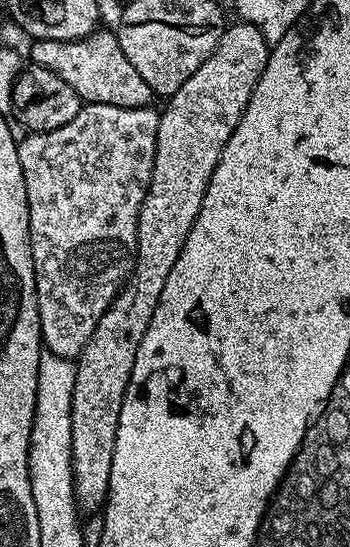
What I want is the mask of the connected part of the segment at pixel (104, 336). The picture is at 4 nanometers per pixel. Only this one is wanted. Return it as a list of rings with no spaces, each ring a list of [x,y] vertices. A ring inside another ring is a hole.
[[[236,21],[233,27],[232,24],[225,26],[220,44],[210,53],[210,57],[206,57],[206,61],[202,61],[202,65],[198,65],[196,72],[176,90],[160,111],[154,169],[148,192],[142,201],[142,209],[138,213],[136,261],[120,294],[114,297],[106,313],[102,313],[98,325],[94,325],[94,333],[90,333],[90,341],[86,341],[75,360],[74,397],[70,409],[72,484],[77,512],[85,516],[92,515],[95,511],[97,514],[108,501],[110,469],[118,437],[118,417],[122,413],[126,385],[130,385],[130,373],[134,369],[138,345],[142,345],[142,337],[146,337],[146,329],[150,325],[150,317],[154,317],[154,309],[158,309],[166,277],[170,277],[170,269],[174,269],[174,261],[178,261],[178,253],[182,253],[182,245],[186,245],[186,237],[198,217],[198,209],[202,209],[202,197],[218,165],[218,157],[222,157],[222,149],[226,149],[226,141],[230,141],[238,121],[244,116],[258,77],[262,77],[262,69],[266,69],[269,50],[269,44],[264,42],[262,33],[258,33],[254,25]]]

